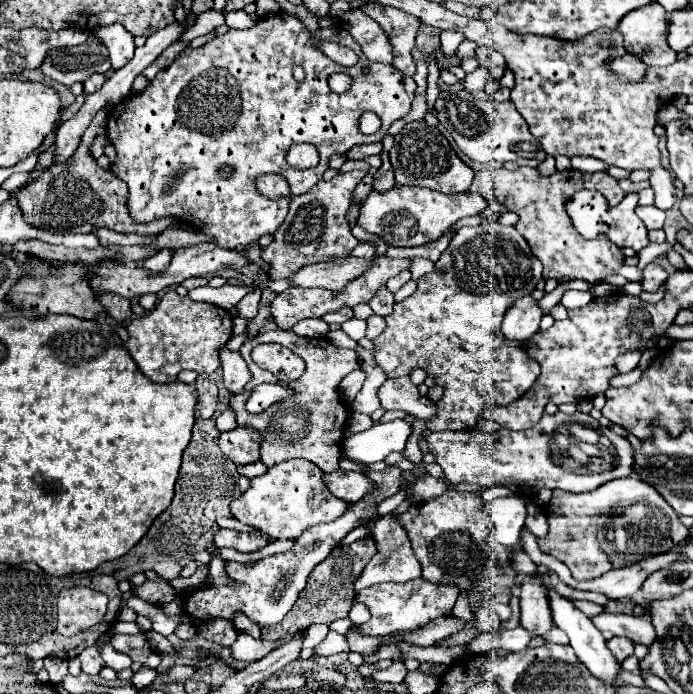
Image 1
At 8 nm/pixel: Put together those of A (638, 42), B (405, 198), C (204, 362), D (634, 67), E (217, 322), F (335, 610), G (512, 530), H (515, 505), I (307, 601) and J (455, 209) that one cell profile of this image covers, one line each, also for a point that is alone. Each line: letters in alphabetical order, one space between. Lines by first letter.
A
B J
C E
D
F I
G H

